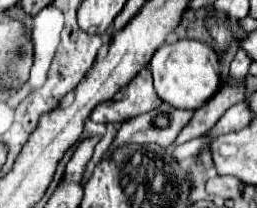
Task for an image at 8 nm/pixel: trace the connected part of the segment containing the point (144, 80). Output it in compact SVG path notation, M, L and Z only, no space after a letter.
M145 67L125 89L117 91L117 95L109 101L103 101L93 109L91 121L95 123L123 123L131 117L137 117L141 113L149 113L157 109L163 101L153 89L153 77L151 71Z

